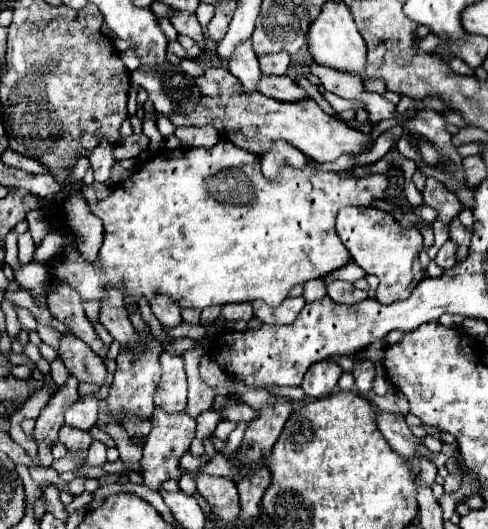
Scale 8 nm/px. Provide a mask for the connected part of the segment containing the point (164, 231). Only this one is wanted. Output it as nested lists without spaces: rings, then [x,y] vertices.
[[[220,139],[212,149],[198,149],[198,147],[178,147],[166,153],[156,155],[154,159],[148,159],[138,171],[134,171],[128,179],[124,179],[122,183],[118,183],[112,193],[96,203],[88,203],[90,213],[94,213],[102,223],[104,223],[104,243],[100,247],[100,255],[94,261],[86,261],[82,257],[82,253],[78,251],[76,243],[70,243],[62,249],[62,253],[54,255],[46,267],[48,267],[48,277],[68,283],[70,287],[74,287],[78,291],[78,295],[82,297],[82,301],[96,301],[102,303],[108,297],[108,289],[118,289],[122,295],[132,297],[134,301],[134,309],[138,309],[138,301],[140,297],[144,297],[146,301],[150,301],[154,295],[168,295],[180,309],[206,309],[212,305],[226,305],[226,303],[244,303],[244,301],[266,301],[270,307],[278,307],[288,291],[304,281],[310,279],[318,279],[328,275],[334,269],[340,269],[342,265],[346,265],[350,261],[348,249],[342,247],[340,237],[334,231],[334,221],[336,215],[342,207],[346,205],[356,205],[356,207],[370,207],[370,203],[374,199],[386,199],[386,185],[388,185],[388,175],[394,171],[388,171],[386,175],[368,175],[364,179],[356,179],[356,177],[340,177],[336,171],[328,171],[328,173],[314,173],[310,167],[304,167],[304,171],[292,171],[292,167],[286,167],[274,181],[268,181],[262,177],[260,171],[260,157],[258,155],[248,155],[248,151],[240,151],[238,147],[234,147],[232,143],[228,143],[226,139]]]

